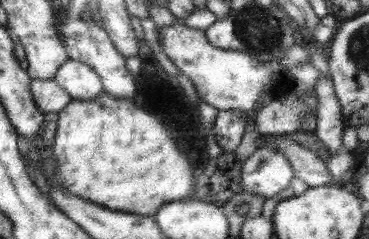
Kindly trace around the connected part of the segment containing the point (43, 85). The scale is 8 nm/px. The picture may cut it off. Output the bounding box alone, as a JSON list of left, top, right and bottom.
[30,79,73,114]

